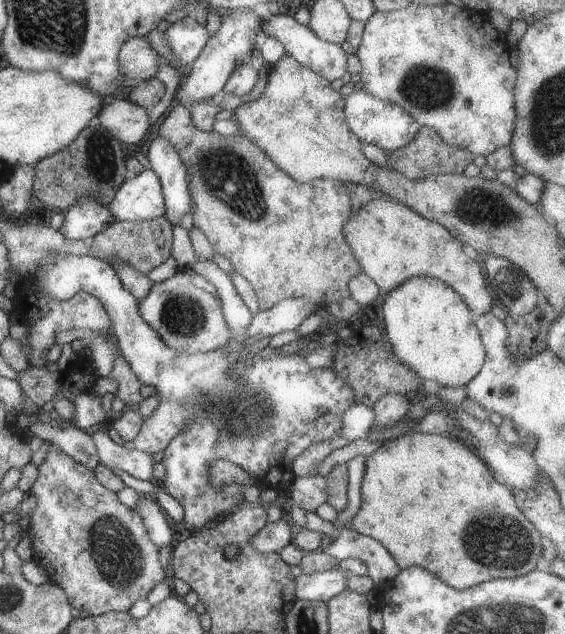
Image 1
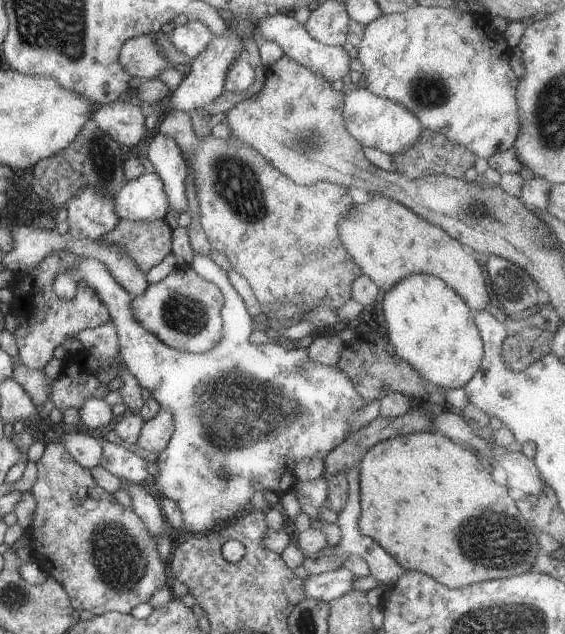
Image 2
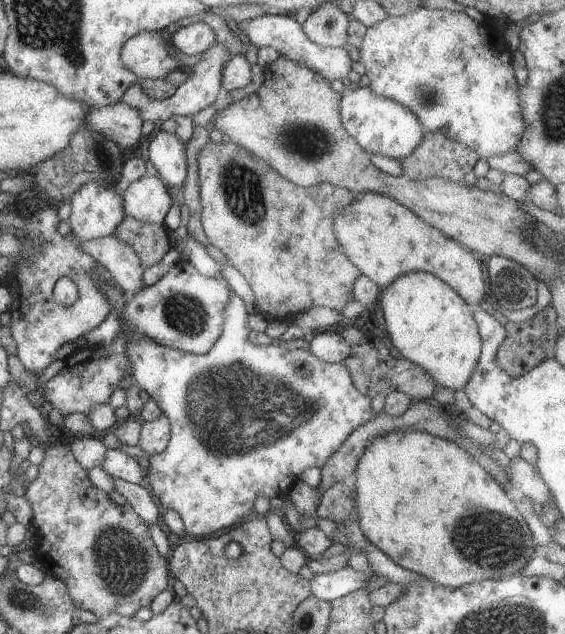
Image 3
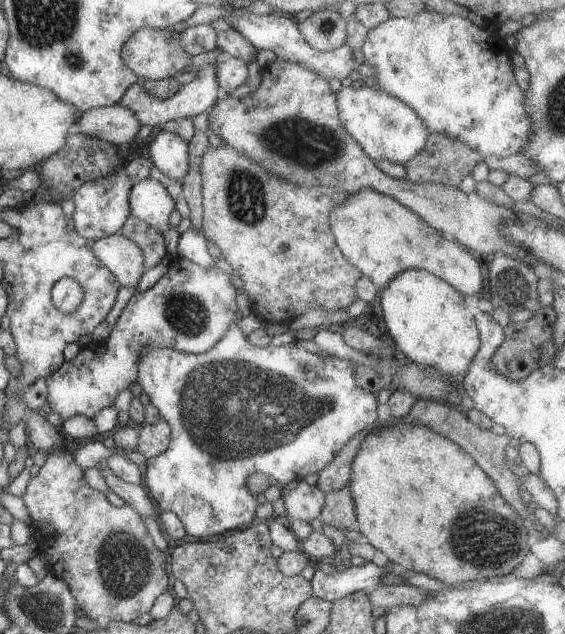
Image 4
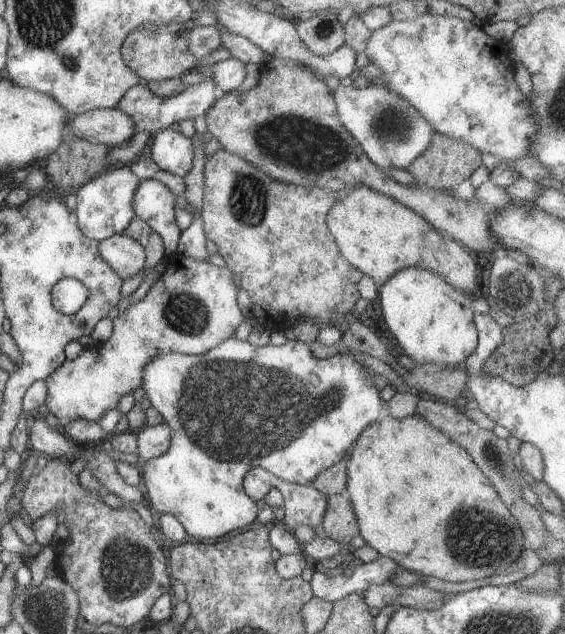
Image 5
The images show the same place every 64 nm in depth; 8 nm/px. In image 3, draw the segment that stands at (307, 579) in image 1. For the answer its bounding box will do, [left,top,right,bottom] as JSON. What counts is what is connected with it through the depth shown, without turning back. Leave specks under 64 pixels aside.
[309,566,374,602]

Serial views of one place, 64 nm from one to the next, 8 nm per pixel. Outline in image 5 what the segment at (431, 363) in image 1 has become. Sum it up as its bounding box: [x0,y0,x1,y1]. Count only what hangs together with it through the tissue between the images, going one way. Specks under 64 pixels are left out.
[378,267,478,364]

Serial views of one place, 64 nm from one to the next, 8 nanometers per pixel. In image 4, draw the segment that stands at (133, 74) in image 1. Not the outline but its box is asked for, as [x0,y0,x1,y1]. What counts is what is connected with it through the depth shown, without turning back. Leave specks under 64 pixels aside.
[121,27,192,81]

